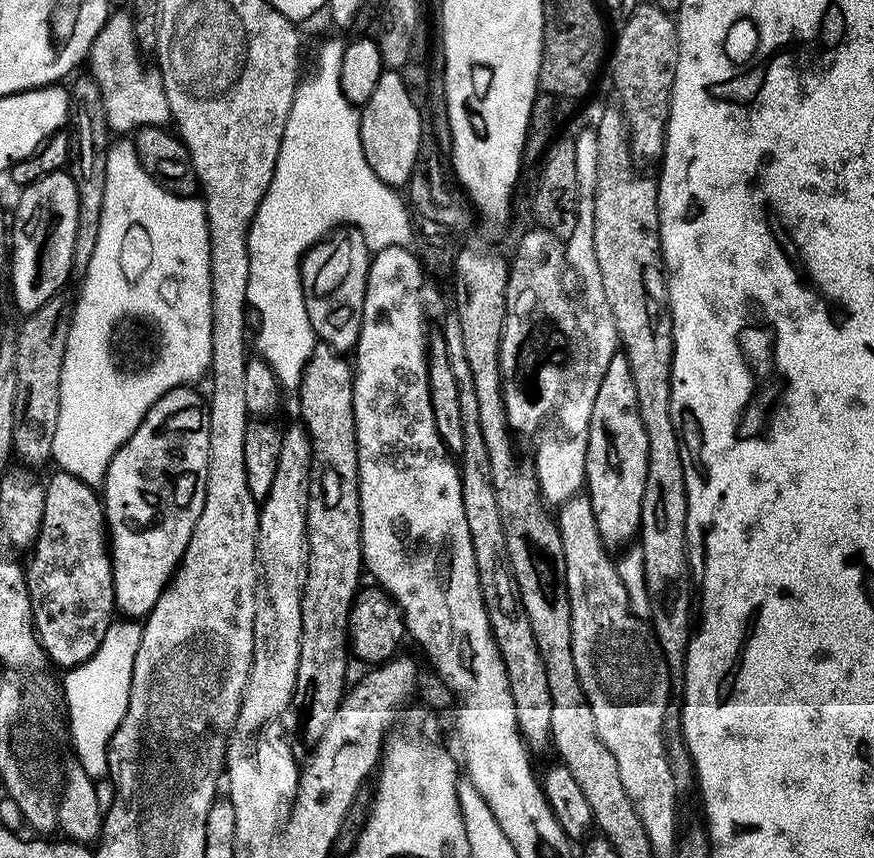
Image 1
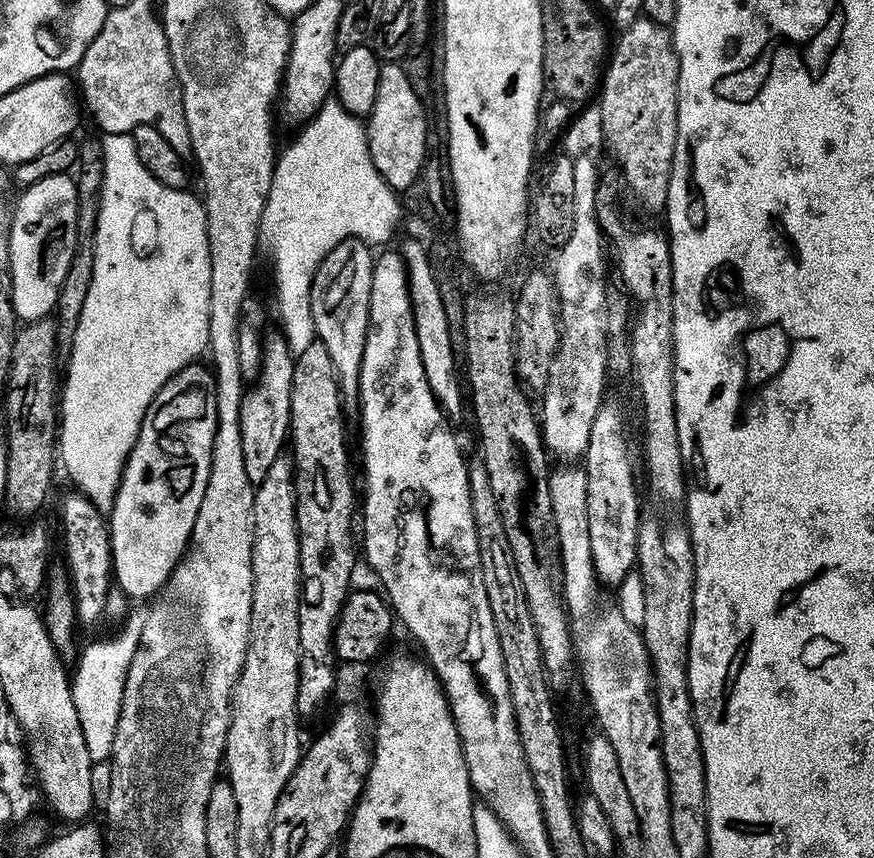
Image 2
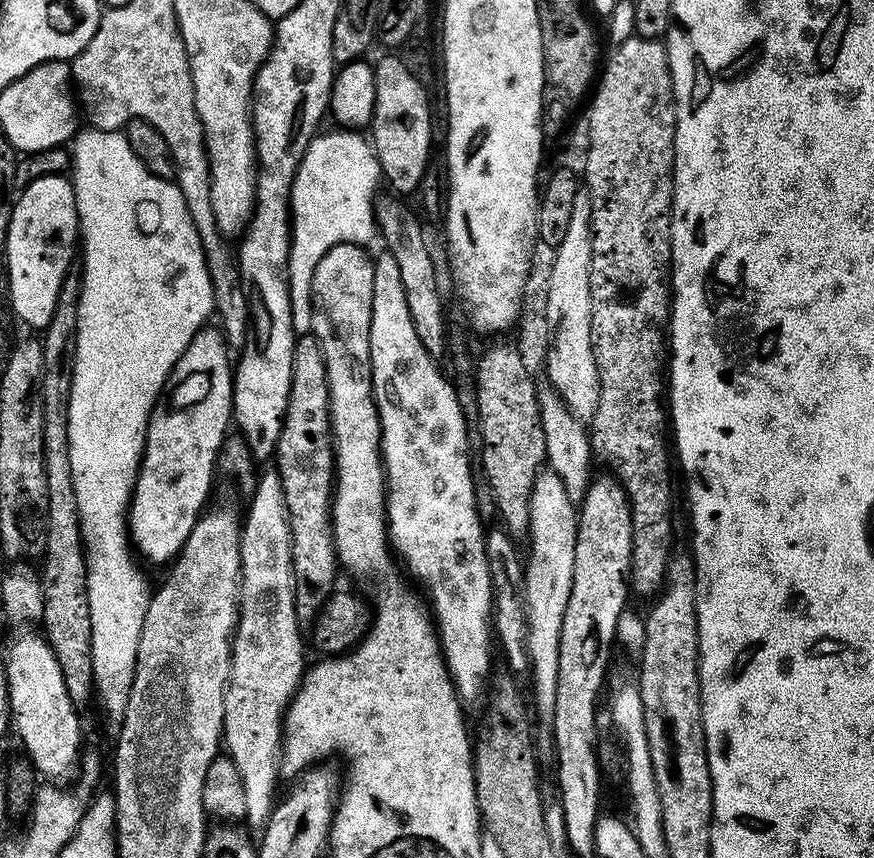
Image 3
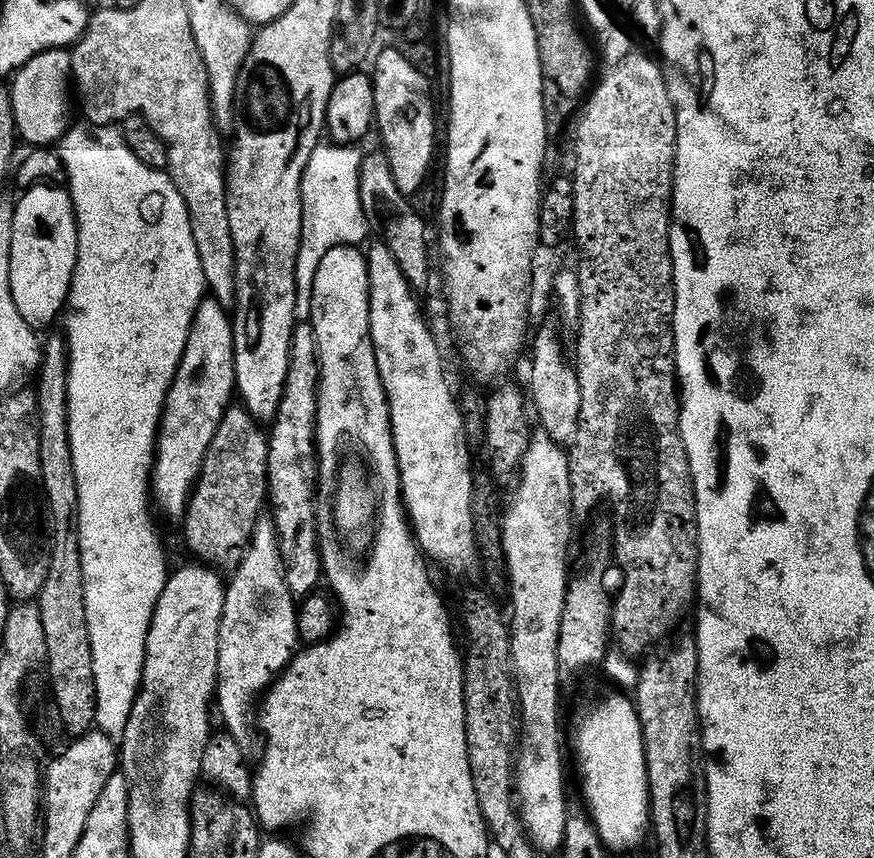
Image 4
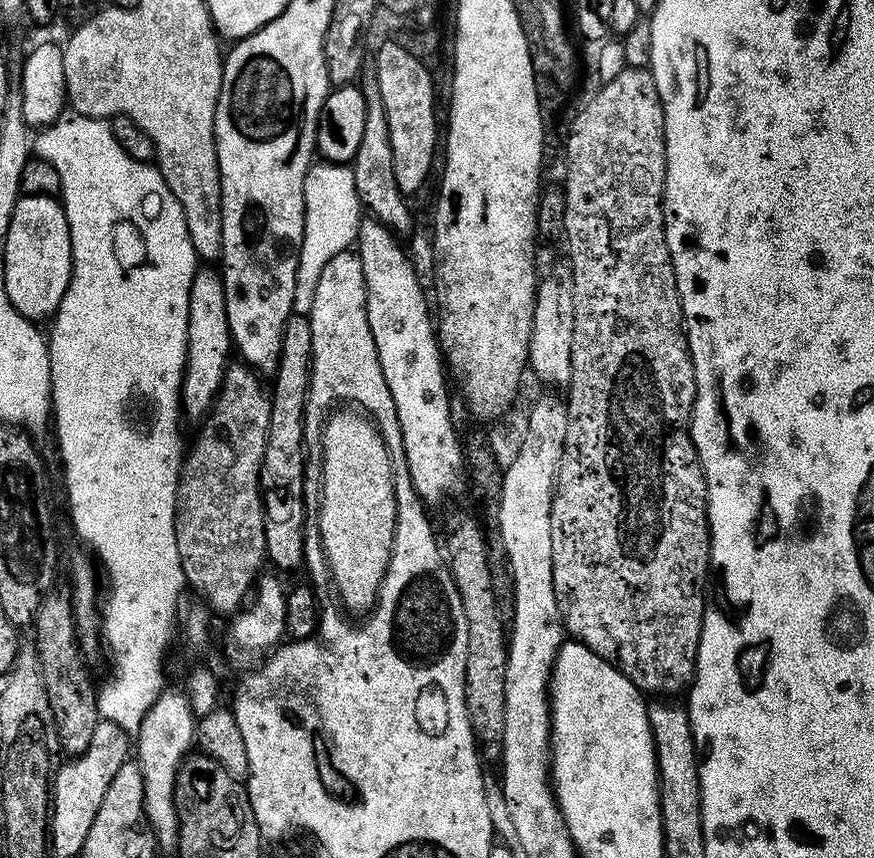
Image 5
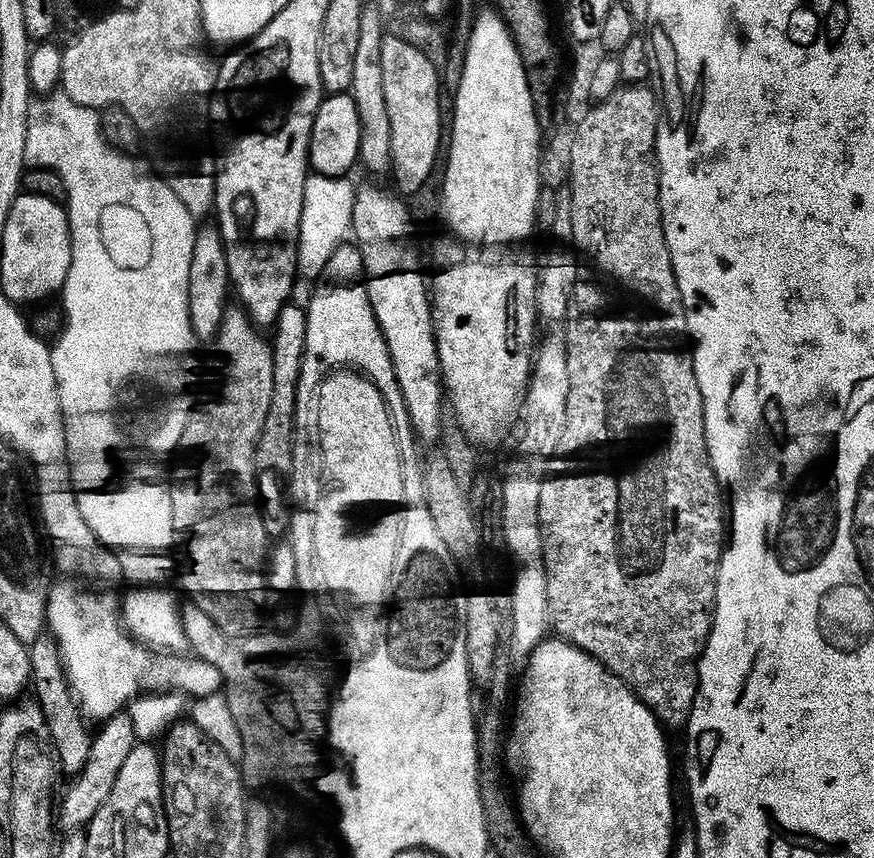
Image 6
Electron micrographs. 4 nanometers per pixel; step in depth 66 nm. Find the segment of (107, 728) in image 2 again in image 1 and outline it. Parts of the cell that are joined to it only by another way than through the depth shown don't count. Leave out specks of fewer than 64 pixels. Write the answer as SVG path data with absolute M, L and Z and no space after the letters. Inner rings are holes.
M113 619L96 653L86 662L63 673L62 700L66 705L66 726L70 736L72 732L72 742L80 758L79 767L84 768L86 774L93 778L109 775L108 747L126 714L132 667L141 638L142 627L135 619Z

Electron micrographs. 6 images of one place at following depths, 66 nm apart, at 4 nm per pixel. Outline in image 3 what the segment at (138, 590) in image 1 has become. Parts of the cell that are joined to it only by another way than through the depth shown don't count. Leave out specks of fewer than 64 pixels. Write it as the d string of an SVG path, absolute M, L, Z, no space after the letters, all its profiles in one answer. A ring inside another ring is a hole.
M216 326L197 330L190 346L182 350L182 358L172 368L164 391L156 399L148 415L148 429L144 432L144 455L140 458L140 471L136 474L136 488L126 513L127 534L135 551L140 551L152 564L167 565L179 553L190 530L205 511L208 491L212 488L212 471L218 468L220 446L229 435L232 418L232 378L234 360L230 357L228 341Z

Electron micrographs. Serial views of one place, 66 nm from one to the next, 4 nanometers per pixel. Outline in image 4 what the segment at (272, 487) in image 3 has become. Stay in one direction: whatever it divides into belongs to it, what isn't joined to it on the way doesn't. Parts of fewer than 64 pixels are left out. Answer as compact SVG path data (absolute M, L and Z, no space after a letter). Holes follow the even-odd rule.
M261 518L256 521L248 548L244 551L244 557L236 565L231 576L232 581L230 579L227 581L224 590L222 618L218 626L218 666L216 667L214 708L215 711L216 708L220 711L220 716L224 719L225 724L223 727L228 735L235 738L241 746L248 746L252 740L252 728L254 732L252 707L255 704L257 707L258 697L284 671L298 648L298 637L296 635L296 609L298 604L292 591L286 586L276 528L271 519Z

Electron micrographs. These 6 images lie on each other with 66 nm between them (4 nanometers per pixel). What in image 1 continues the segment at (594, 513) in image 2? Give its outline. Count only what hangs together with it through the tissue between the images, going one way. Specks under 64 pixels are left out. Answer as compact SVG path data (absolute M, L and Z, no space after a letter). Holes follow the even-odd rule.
M617 350L614 358L610 358L610 366L606 366L602 383L598 385L594 410L590 410L584 471L586 495L592 507L596 530L609 550L623 549L629 543L627 540L631 536L633 539L640 531L647 465L646 426L642 426L638 393L634 390L634 374L630 372L630 362L623 351Z

